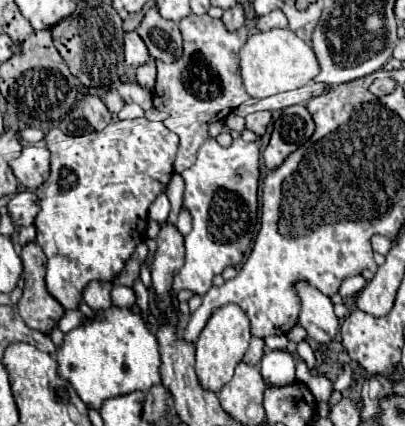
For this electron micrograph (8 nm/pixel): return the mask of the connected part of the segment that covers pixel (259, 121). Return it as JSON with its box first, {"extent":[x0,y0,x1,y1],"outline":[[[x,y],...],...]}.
{"extent":[246,112,272,136],"outline":[[[254,112],[246,116],[246,128],[258,136],[264,136],[266,128],[272,123],[271,112]]]}

